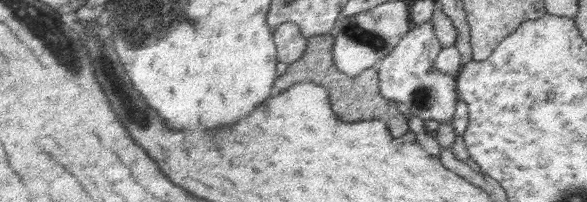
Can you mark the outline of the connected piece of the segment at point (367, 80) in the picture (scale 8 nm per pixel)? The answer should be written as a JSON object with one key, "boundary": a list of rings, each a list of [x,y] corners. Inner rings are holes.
{"boundary":[[[376,67],[366,69],[356,76],[343,73],[344,80],[334,82],[334,86],[322,86],[329,94],[329,101],[334,116],[346,122],[363,121],[366,119],[383,120],[388,127],[392,137],[399,138],[410,130],[410,123],[407,121],[405,110],[396,104],[395,101],[384,98],[379,91],[379,76]],[[338,86],[344,86],[344,90],[338,90]],[[350,86],[350,90],[346,90]],[[338,98],[346,98],[346,102],[338,102]]]}

